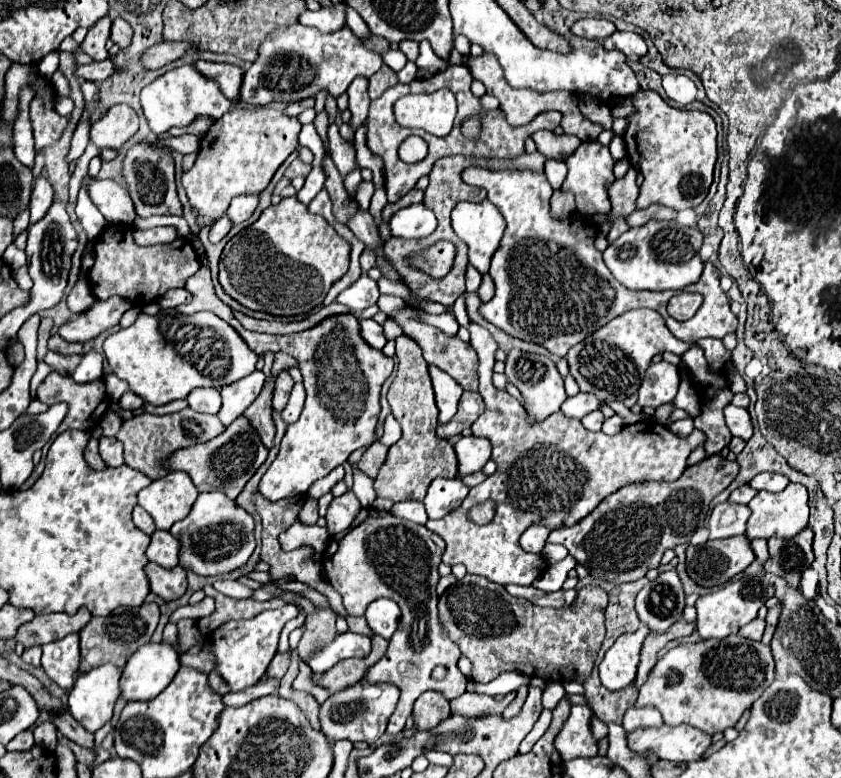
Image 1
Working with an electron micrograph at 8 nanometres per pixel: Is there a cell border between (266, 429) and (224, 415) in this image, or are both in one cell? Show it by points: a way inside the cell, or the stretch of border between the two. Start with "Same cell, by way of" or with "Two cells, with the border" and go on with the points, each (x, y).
Two cells, with the border (243, 416), (247, 407), (257, 399), (266, 382)

